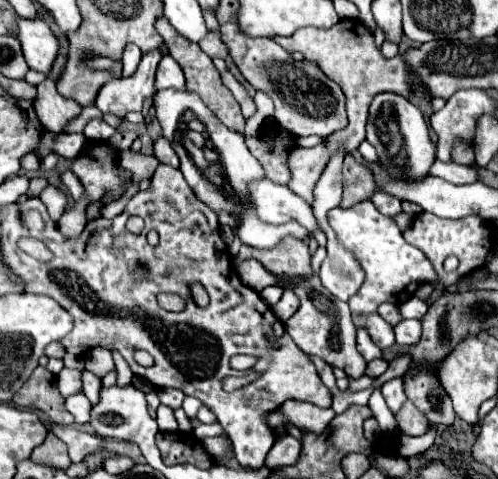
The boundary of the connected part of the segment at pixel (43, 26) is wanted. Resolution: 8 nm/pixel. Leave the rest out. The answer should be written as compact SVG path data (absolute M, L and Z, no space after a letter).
M19 19L17 39L21 41L27 65L35 71L49 73L59 51L59 43L49 25L43 19Z

